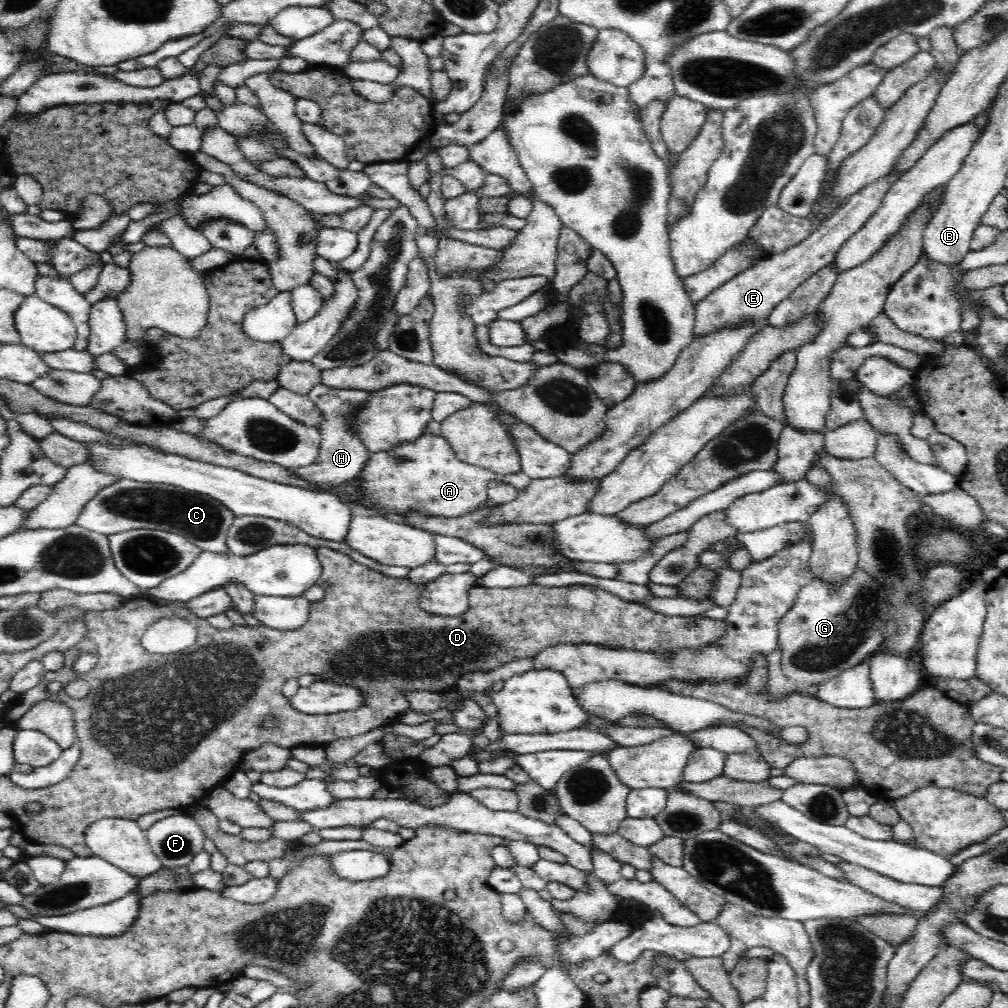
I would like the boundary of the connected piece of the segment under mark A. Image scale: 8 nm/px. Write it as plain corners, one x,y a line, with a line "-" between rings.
424,432
418,440
400,444
388,452
372,452
370,460
358,474
358,494
356,505
376,509
378,515
404,514
408,511
420,511
426,515
444,517
464,516
472,512
478,505
484,504
488,498
488,484
497,480
503,482
504,475
473,464
466,464
458,460
451,444
440,434
427,434

